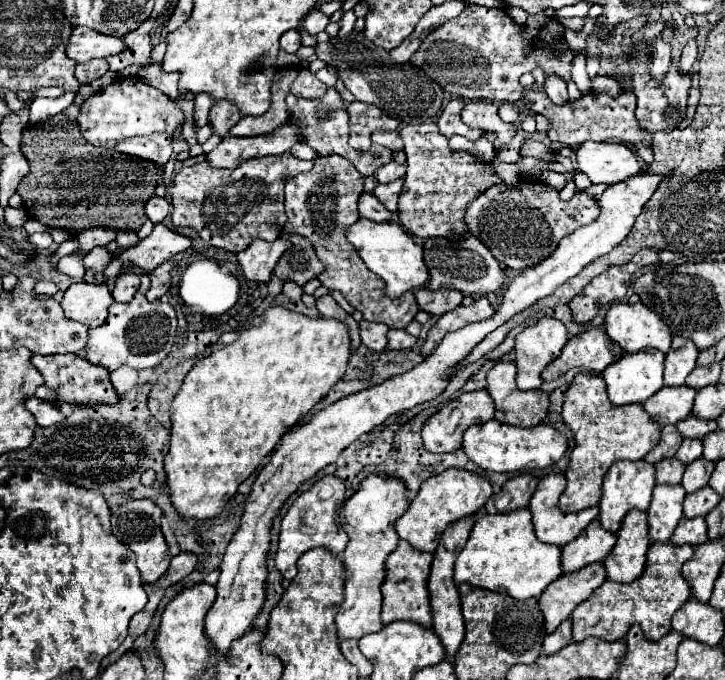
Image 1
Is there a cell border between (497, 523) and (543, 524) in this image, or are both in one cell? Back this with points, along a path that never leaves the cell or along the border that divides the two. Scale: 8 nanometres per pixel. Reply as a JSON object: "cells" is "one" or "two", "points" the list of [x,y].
{"cells":"two","points":[[529,507],[532,511],[534,530],[538,540],[562,547]]}

